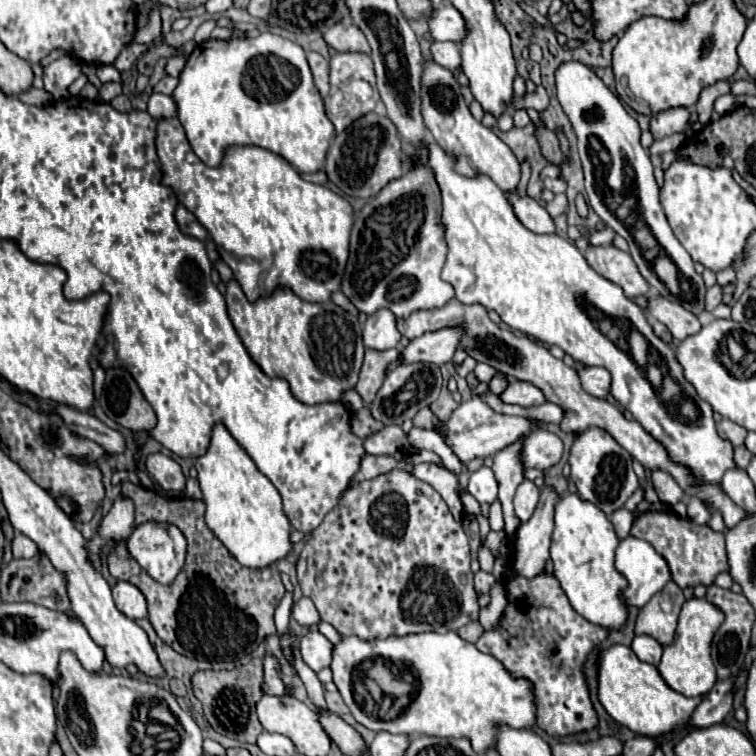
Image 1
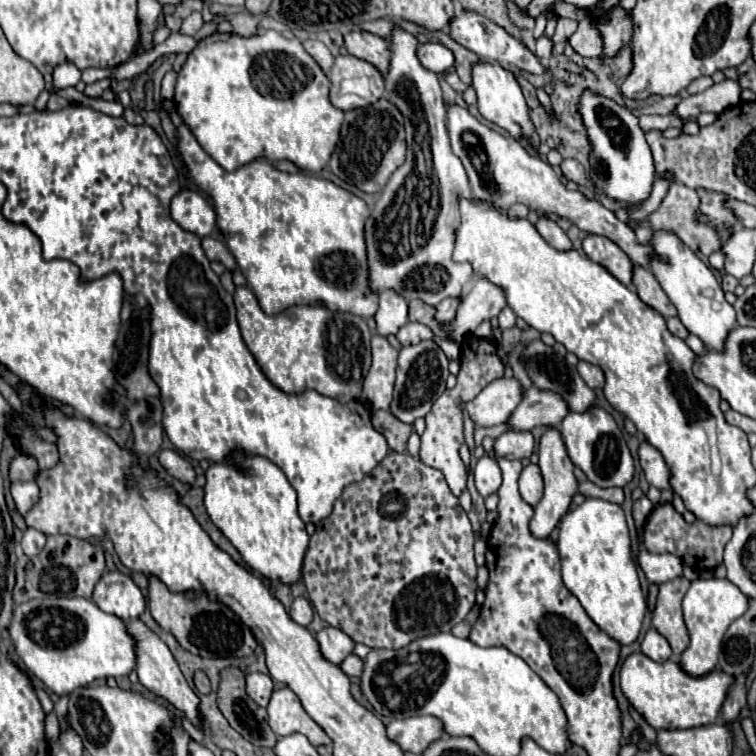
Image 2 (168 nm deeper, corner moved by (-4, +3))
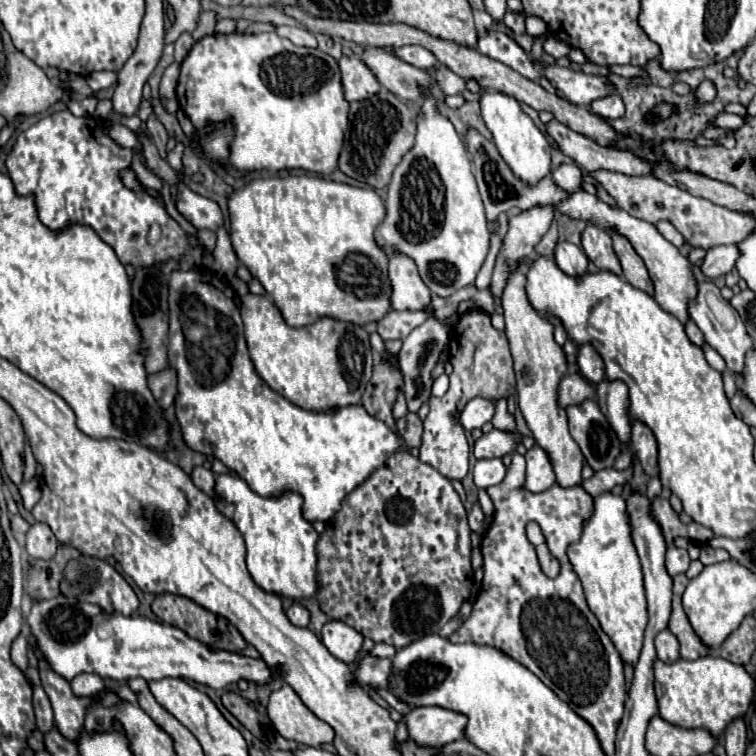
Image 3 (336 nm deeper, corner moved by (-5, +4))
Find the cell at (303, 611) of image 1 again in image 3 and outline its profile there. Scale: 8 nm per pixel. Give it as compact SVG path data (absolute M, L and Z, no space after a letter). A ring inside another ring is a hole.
M295 602L295 604L287 610L287 616L289 616L289 620L291 620L295 626L307 626L309 620L311 620L309 610L307 610L303 604L299 604L299 602Z

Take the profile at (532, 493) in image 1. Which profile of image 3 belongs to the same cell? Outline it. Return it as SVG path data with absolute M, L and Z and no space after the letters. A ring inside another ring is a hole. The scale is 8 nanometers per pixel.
M535 444L535 448L527 450L527 474L525 474L525 488L529 492L545 492L555 484L555 474L551 472L551 462L547 454Z

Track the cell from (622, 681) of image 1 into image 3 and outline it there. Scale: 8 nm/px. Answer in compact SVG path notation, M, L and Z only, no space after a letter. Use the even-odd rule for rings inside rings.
M703 656L697 660L679 658L673 664L661 660L653 662L655 696L659 702L659 716L681 728L707 728L711 734L723 734L725 726L743 716L753 698L755 682L737 664L719 656Z

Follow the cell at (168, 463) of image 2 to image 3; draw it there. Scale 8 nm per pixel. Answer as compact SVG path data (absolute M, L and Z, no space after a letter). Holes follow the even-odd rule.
M195 466L193 472L191 472L191 480L193 480L193 484L195 484L199 490L203 490L203 492L209 494L209 496L213 496L215 476L213 476L211 470L207 470L207 468L203 468L203 466Z

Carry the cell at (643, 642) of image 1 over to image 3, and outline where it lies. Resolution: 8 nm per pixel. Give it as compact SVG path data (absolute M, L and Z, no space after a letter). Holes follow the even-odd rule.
M663 630L655 636L655 648L657 648L657 658L663 660L663 662L675 662L679 658L679 644L677 644L677 638L669 632L669 630Z

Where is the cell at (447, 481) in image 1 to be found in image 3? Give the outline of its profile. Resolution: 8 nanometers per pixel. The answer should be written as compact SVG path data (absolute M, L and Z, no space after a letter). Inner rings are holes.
M481 310L465 312L455 328L451 328L451 386L445 396L431 398L431 412L425 418L423 426L423 444L419 448L419 460L431 464L449 480L463 480L469 470L469 444L463 428L459 426L457 414L463 406L475 396L489 396L485 392L493 392L493 398L505 398L515 392L515 372L513 372L513 356L509 352L509 340L505 330L495 330L491 320Z

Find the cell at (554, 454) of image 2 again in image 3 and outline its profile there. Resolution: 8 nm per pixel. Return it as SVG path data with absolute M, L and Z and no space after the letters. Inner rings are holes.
M525 258L521 266L517 268L515 276L511 276L511 284L507 284L507 292L503 292L503 314L505 314L505 332L509 338L511 354L515 360L515 374L517 374L517 392L519 392L519 408L525 416L525 422L529 430L533 432L535 442L547 452L553 472L555 472L555 484L563 488L579 486L581 480L581 468L583 468L583 454L579 452L579 446L571 438L567 430L567 416L565 410L557 406L557 386L559 380L567 374L567 360L563 356L563 350L553 340L553 326L547 318L537 314L525 294L525 272L529 268L531 260Z

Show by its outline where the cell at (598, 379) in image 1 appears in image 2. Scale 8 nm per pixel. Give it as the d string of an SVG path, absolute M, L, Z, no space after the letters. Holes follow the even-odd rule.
M580 361L576 365L576 369L578 369L580 377L586 381L588 387L592 387L592 389L602 389L604 387L604 373L602 373L600 367L596 367L588 361Z

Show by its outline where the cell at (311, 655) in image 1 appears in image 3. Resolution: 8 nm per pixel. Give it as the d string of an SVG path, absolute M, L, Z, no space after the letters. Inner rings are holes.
M329 620L323 626L321 640L327 646L327 650L335 658L343 660L345 664L351 664L355 660L361 644L363 644L363 636L339 620Z

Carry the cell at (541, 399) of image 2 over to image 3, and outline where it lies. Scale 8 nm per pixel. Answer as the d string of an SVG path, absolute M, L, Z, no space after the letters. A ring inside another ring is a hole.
M571 372L559 384L557 404L561 408L567 408L569 404L581 404L585 398L593 398L593 396L595 396L593 388L577 372Z

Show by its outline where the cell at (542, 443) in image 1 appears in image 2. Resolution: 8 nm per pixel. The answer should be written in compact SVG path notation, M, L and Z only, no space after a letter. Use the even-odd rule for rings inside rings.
M504 431L494 441L494 459L526 459L534 451L534 437L530 431Z

